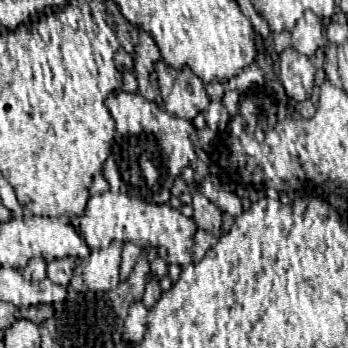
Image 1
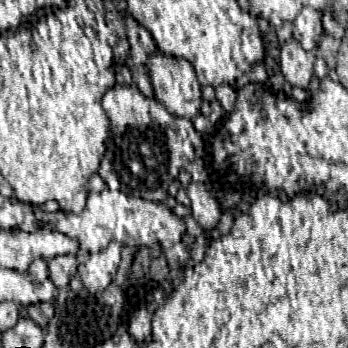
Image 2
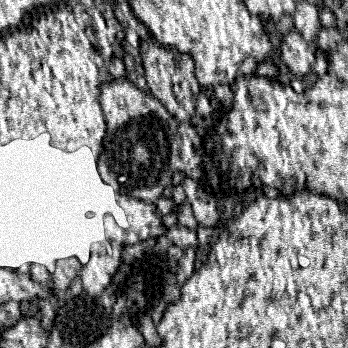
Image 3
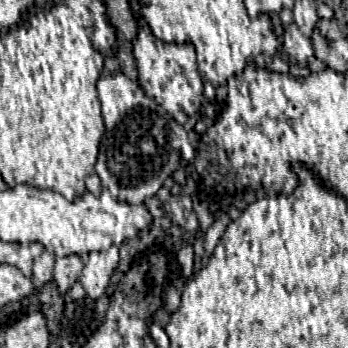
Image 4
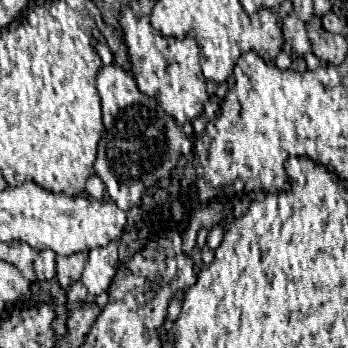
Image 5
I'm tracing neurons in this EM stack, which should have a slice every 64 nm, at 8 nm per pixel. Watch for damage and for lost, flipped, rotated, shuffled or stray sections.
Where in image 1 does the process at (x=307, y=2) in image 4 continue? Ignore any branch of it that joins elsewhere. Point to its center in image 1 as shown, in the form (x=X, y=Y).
(x=307, y=37)

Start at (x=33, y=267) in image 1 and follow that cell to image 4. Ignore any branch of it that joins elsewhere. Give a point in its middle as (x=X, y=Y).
(x=43, y=266)

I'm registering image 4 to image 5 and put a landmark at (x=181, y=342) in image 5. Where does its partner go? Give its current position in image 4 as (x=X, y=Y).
(x=181, y=342)

